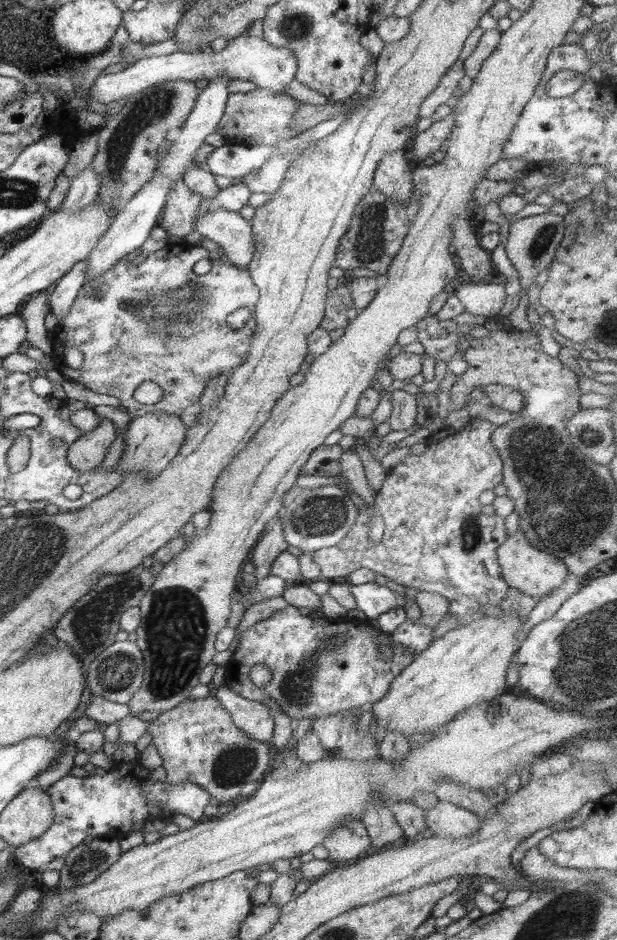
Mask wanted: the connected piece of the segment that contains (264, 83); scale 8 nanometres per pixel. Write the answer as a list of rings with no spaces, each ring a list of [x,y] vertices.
[[[247,33],[228,41],[227,46],[214,54],[211,50],[202,53],[176,52],[168,56],[154,56],[142,58],[132,66],[124,69],[110,69],[104,72],[84,97],[86,103],[99,102],[108,105],[126,97],[132,97],[154,85],[172,80],[213,80],[214,78],[242,79],[254,83],[258,89],[266,89],[274,95],[286,94],[286,86],[295,79],[297,72],[296,55],[290,49],[278,48],[268,45],[264,36],[254,37]]]

